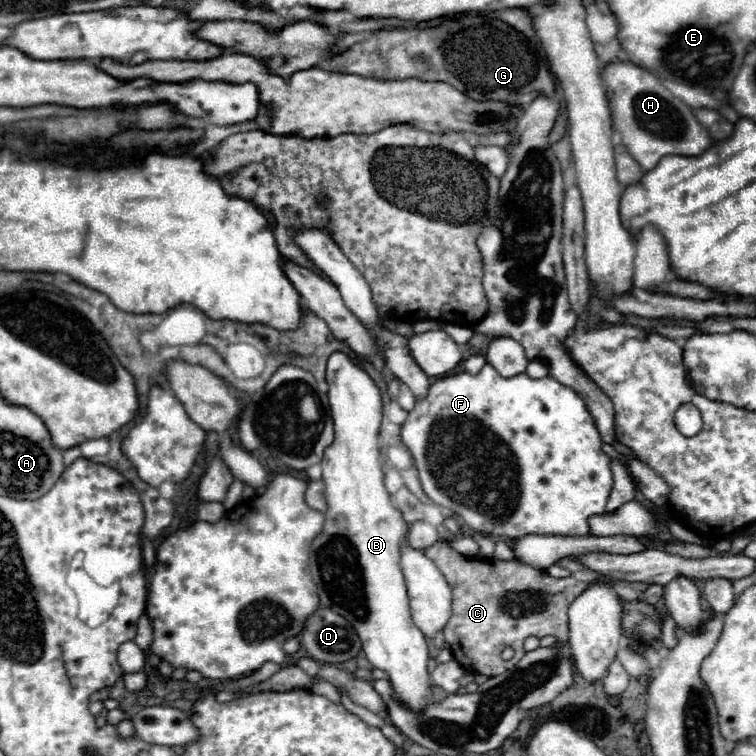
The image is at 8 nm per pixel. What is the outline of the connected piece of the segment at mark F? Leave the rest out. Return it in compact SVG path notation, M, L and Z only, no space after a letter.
M486 364L478 374L458 372L452 376L438 378L428 394L422 400L416 400L416 406L408 412L406 422L400 430L400 440L408 446L416 460L416 468L420 472L420 482L428 498L444 508L450 508L452 512L460 514L468 528L480 534L498 536L498 538L520 538L526 534L554 534L554 536L586 536L586 520L594 514L606 512L606 498L612 490L612 472L610 472L610 458L602 452L602 438L598 436L598 430L594 428L594 420L590 412L586 410L582 398L572 390L556 382L554 378L546 376L540 380L528 378L526 374L518 374L512 378L504 378L496 372L492 364Z

